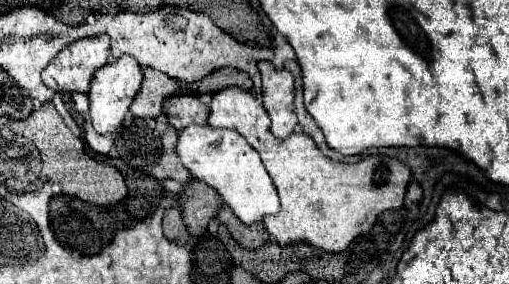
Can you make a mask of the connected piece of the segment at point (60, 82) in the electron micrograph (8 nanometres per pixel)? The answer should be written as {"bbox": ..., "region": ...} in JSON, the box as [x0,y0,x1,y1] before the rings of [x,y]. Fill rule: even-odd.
{"bbox":[42,37,110,93],"region":[[[84,37],[64,47],[44,69],[42,80],[54,91],[86,93],[94,71],[108,61],[110,37]]]}

